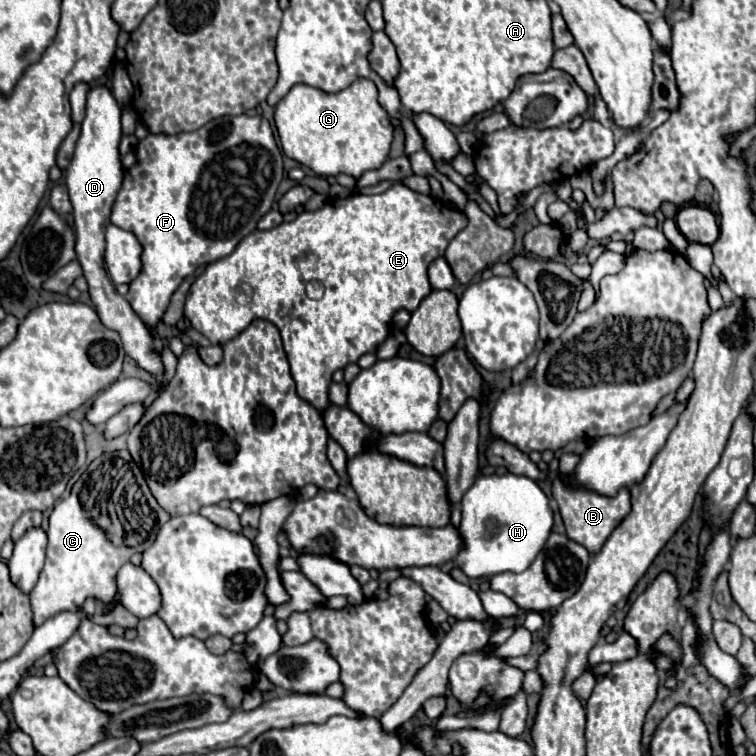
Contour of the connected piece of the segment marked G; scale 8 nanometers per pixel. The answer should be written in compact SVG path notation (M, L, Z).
M366 78L356 80L338 94L324 94L298 84L278 102L274 120L284 154L312 168L318 176L348 174L360 178L362 172L378 170L390 154L394 126L388 112L380 108L374 82Z

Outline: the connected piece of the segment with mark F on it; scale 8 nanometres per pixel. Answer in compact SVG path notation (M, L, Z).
M246 114L222 116L222 118L210 120L200 130L194 130L194 132L180 132L180 134L172 134L172 136L170 134L148 134L144 140L138 142L138 146L136 146L136 164L124 172L124 182L122 182L122 188L120 188L118 196L116 196L116 200L114 200L110 222L120 226L120 228L124 228L124 230L130 230L138 238L138 242L142 246L142 270L140 270L138 278L130 282L130 290L126 294L126 300L130 302L134 312L144 320L146 326L156 326L158 324L158 320L162 318L162 314L164 314L164 310L166 310L166 306L170 302L170 296L174 294L174 290L180 286L180 282L186 276L194 274L198 270L198 266L206 266L210 262L216 262L216 260L232 254L236 244L244 236L248 236L250 232L256 230L258 220L272 208L272 202L274 202L278 184L282 182L282 176L284 176L282 154L280 154L280 150L276 146L272 128L270 128L270 124L268 124L268 120L264 116L246 116Z

